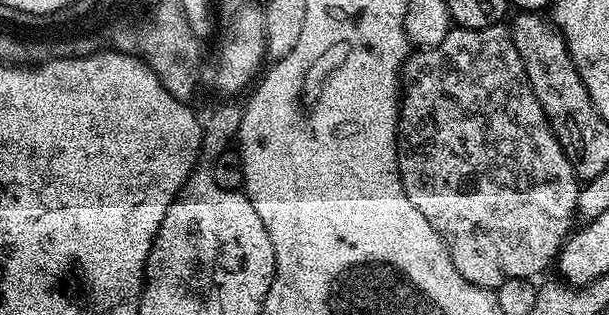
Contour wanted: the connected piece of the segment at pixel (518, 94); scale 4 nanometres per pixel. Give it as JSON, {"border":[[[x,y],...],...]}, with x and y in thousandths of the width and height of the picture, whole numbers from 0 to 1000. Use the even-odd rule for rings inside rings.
{"border":[[[823,70],[796,89],[749,83],[732,108],[732,121],[726,121],[726,133],[719,133],[719,146],[691,152],[672,175],[660,219],[660,314],[657,387],[650,422],[650,498],[667,629],[673,629],[677,651],[693,676],[693,692],[700,692],[700,705],[706,705],[706,717],[713,717],[718,743],[729,752],[729,778],[736,784],[745,857],[752,857],[752,870],[759,870],[759,883],[765,883],[765,895],[778,908],[813,921],[837,883],[880,883],[905,825],[908,835],[918,816],[921,781],[941,733],[939,673],[943,686],[947,670],[946,632],[956,584],[929,502],[916,438],[906,419],[906,403],[900,397],[897,362],[870,273],[860,200],[841,130],[841,92],[833,73]]]}

